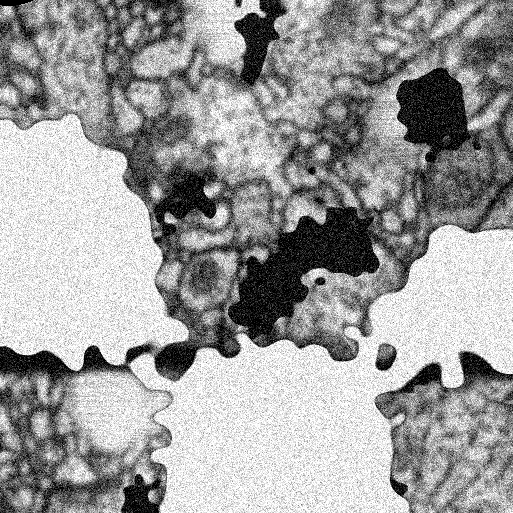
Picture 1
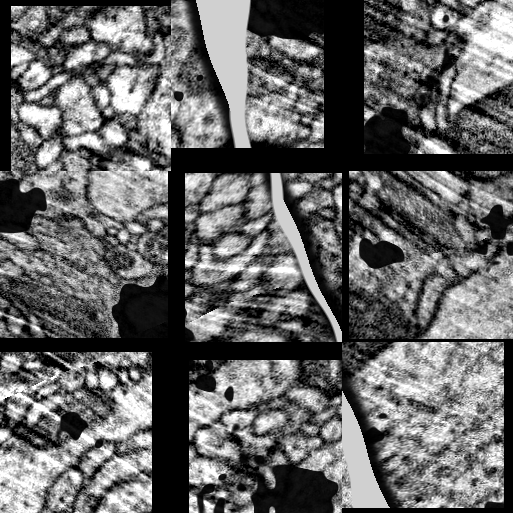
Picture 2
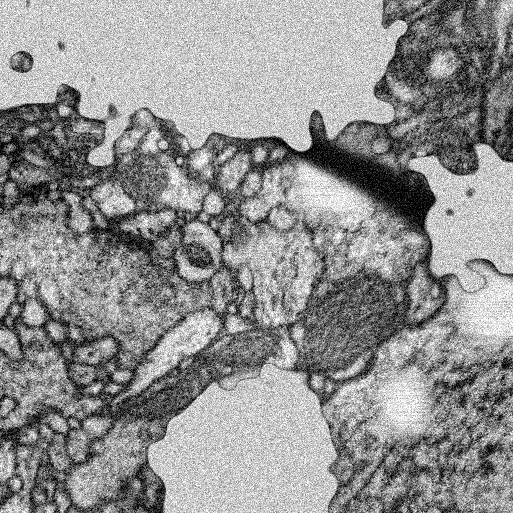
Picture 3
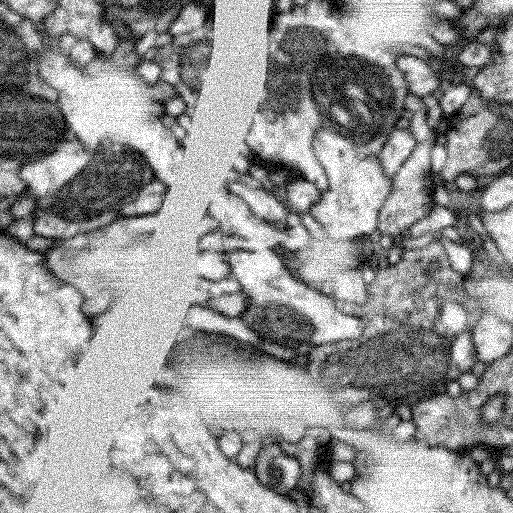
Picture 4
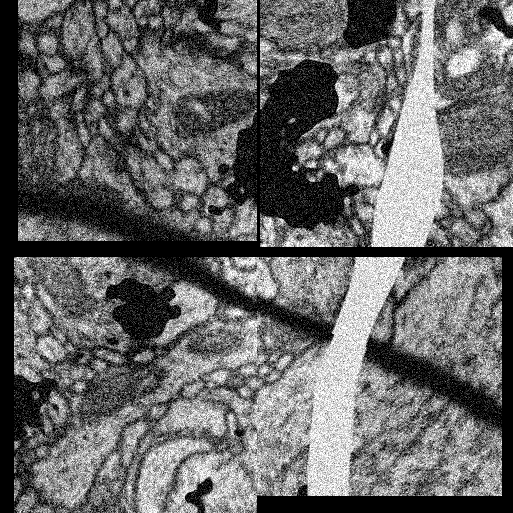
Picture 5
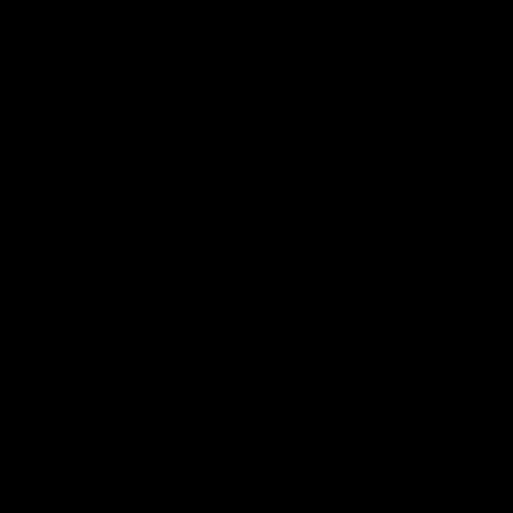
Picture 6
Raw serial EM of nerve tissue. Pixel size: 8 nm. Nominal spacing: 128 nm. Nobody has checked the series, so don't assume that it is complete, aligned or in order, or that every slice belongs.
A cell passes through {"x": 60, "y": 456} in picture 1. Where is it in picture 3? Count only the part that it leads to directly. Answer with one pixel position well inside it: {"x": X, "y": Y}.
{"x": 59, "y": 456}

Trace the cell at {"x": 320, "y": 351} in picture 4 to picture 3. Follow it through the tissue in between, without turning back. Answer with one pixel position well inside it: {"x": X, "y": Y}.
{"x": 128, "y": 293}

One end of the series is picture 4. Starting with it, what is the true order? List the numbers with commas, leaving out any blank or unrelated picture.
4, 2, 5, 3, 1

